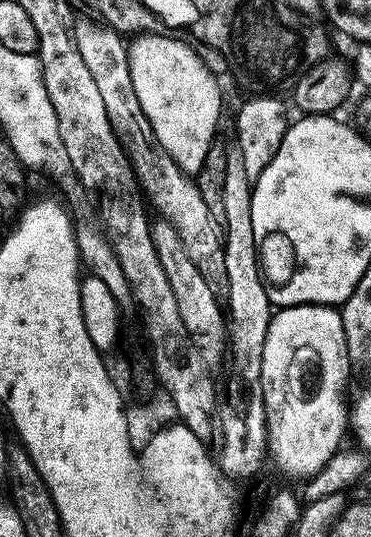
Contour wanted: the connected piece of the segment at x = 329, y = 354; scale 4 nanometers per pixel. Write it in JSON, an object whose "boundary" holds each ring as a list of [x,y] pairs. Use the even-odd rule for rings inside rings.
{"boundary":[[[297,304],[291,308],[278,308],[271,315],[268,326],[268,338],[264,344],[264,358],[262,359],[262,392],[268,408],[268,430],[272,443],[272,454],[282,463],[282,468],[290,476],[314,476],[323,467],[329,465],[330,460],[343,447],[342,435],[348,432],[348,396],[346,400],[346,383],[350,380],[350,351],[344,334],[344,322],[341,311],[337,307],[328,304]]]}

